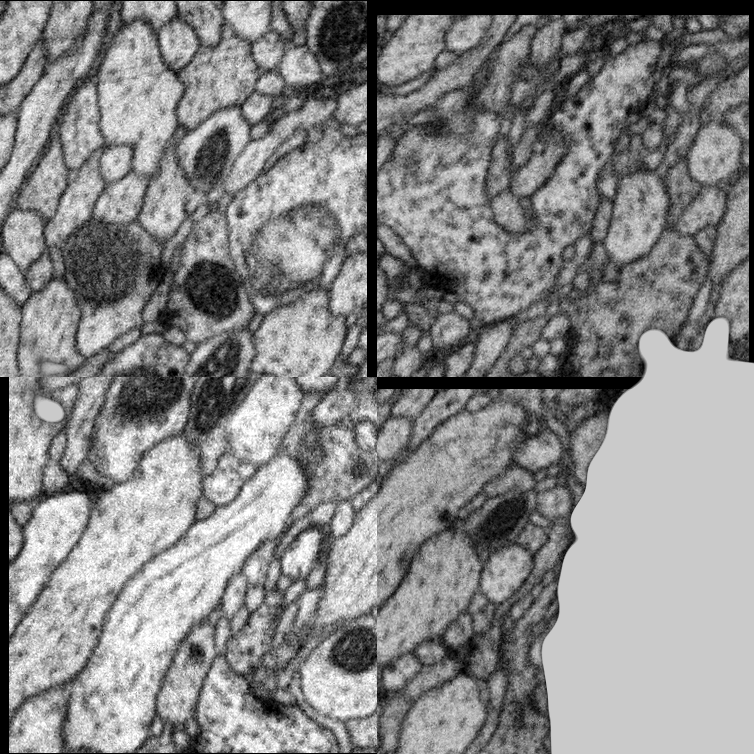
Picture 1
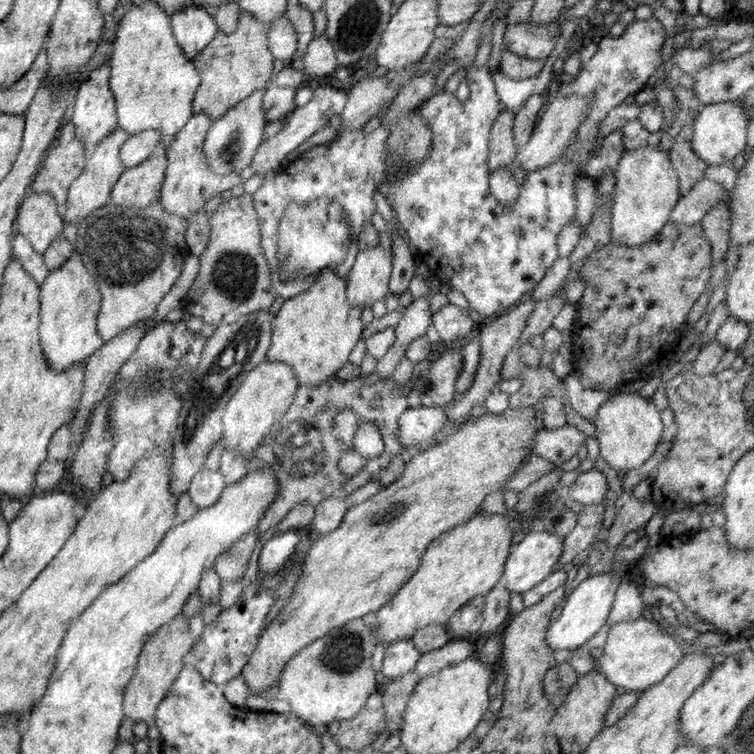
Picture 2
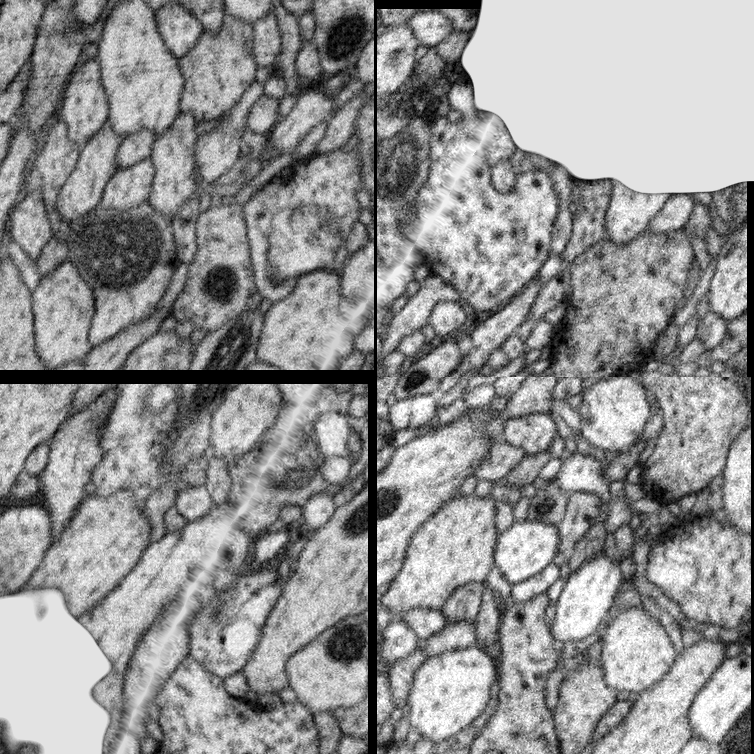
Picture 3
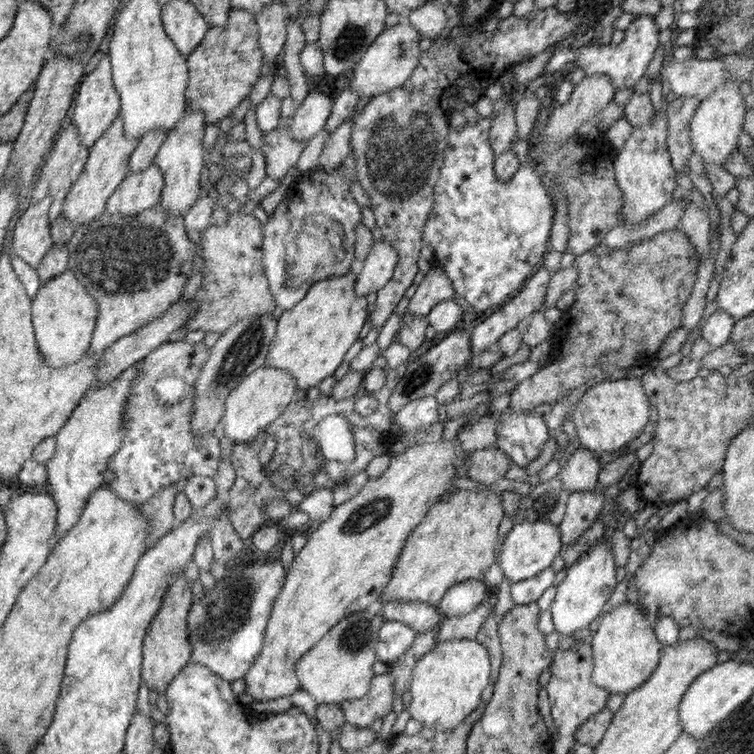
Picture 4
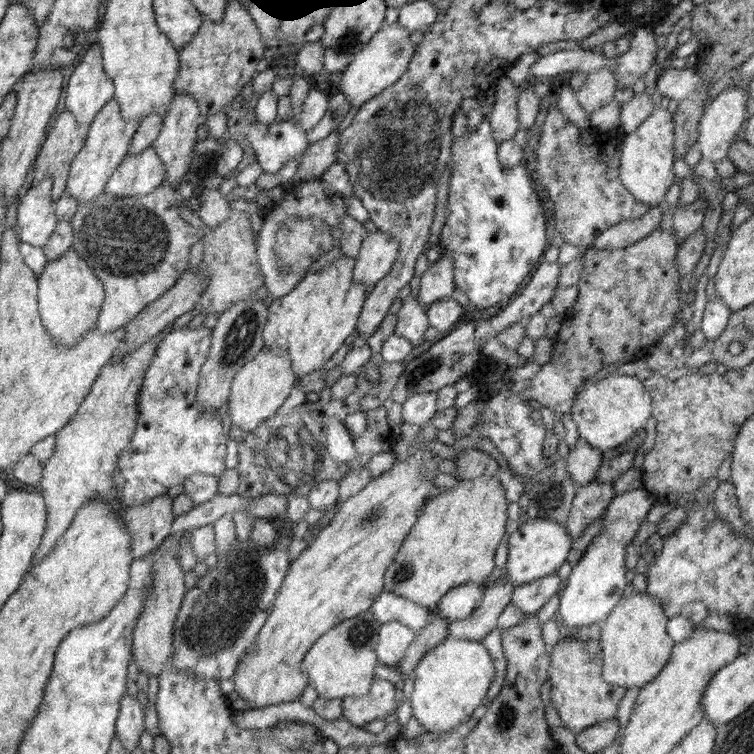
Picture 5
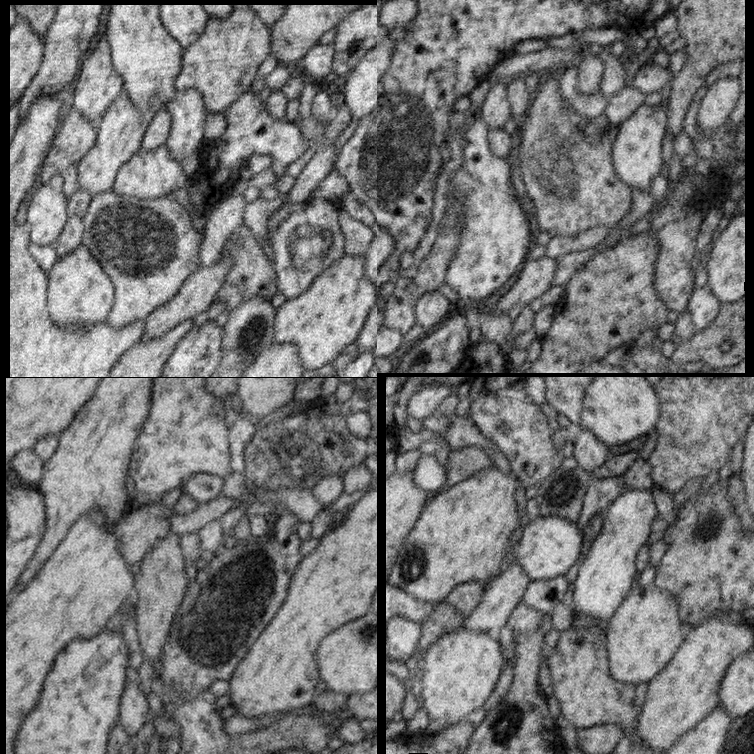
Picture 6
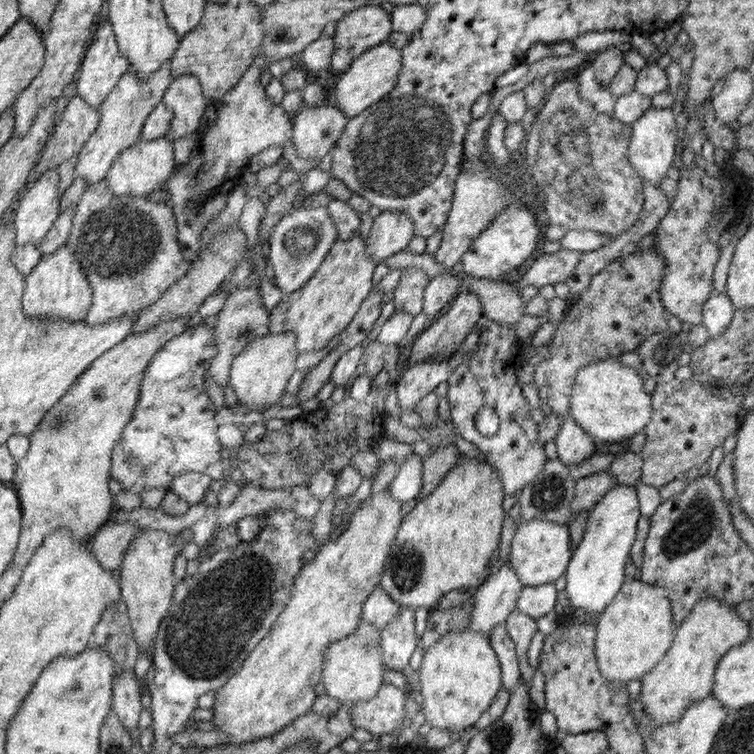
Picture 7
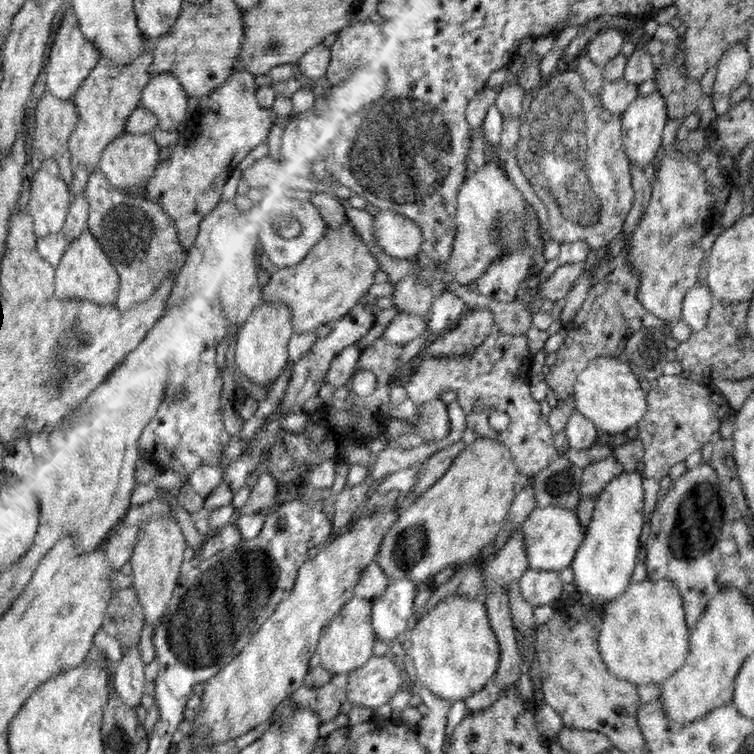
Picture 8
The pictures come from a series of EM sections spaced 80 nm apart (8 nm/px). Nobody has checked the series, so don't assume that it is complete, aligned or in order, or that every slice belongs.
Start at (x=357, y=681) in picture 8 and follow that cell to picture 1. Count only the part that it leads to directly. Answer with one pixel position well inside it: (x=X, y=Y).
(x=376, y=731)

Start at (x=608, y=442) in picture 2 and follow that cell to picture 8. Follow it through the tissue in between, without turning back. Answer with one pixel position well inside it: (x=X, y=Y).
(x=608, y=392)

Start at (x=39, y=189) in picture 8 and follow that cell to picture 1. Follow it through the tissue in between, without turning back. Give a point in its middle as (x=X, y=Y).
(x=23, y=231)

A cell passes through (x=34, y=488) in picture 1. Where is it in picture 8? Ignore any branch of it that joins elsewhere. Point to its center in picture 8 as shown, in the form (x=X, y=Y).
(x=42, y=361)

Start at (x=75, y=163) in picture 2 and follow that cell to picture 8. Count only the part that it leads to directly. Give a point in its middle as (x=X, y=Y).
(x=54, y=119)

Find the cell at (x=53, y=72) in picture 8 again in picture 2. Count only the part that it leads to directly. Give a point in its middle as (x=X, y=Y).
(x=95, y=118)

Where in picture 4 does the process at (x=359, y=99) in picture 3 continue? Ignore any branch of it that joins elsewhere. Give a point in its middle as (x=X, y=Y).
(x=337, y=146)

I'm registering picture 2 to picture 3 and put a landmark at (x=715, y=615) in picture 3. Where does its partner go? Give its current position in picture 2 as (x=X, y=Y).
(x=717, y=612)

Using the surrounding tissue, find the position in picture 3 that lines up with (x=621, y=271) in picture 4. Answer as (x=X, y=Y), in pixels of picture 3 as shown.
(x=615, y=270)

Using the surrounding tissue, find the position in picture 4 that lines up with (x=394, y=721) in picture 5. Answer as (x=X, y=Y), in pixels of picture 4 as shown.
(x=394, y=715)

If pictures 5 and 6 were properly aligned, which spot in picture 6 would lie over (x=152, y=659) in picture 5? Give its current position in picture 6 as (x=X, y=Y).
(x=157, y=660)

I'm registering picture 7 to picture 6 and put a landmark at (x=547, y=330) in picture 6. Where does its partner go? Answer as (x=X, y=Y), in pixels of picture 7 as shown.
(x=560, y=324)

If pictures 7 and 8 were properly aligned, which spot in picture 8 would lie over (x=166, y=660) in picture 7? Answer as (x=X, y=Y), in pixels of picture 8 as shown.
(x=170, y=651)

